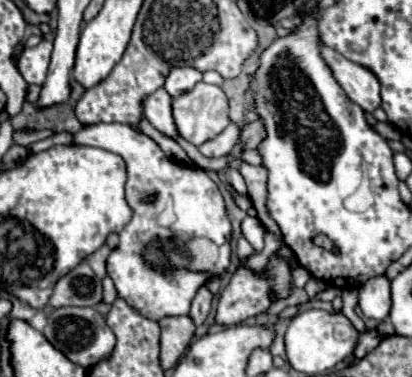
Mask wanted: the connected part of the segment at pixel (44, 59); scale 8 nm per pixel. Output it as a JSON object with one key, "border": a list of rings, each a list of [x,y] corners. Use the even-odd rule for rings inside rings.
{"border":[[[41,41],[37,47],[25,49],[19,57],[19,71],[27,83],[41,85],[47,75],[47,65],[49,65],[49,55],[51,55],[51,41]]]}

